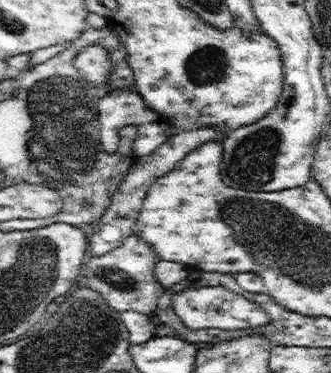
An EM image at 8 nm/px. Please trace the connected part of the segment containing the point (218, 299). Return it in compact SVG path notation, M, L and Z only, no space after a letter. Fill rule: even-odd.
M198 287L198 289L184 289L182 293L176 293L172 297L172 309L174 315L180 319L180 323L190 329L224 329L224 331L236 331L236 329L258 329L270 323L268 315L252 301L220 289L220 287Z

